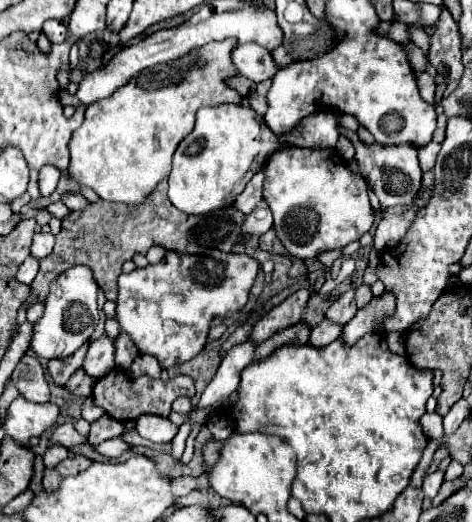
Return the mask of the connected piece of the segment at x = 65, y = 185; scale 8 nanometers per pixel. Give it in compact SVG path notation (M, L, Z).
M67 170L66 173L62 173L56 191L59 194L63 194L68 191L79 192L80 188L76 183L74 183L74 181L72 181L72 179L70 179L70 175Z

